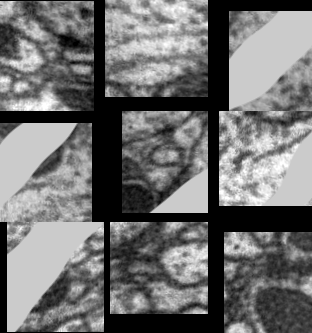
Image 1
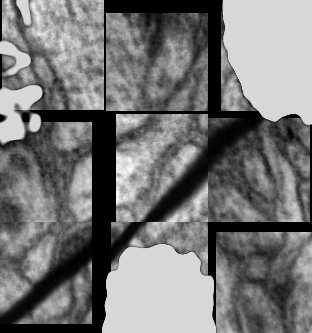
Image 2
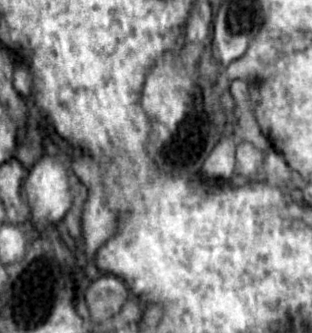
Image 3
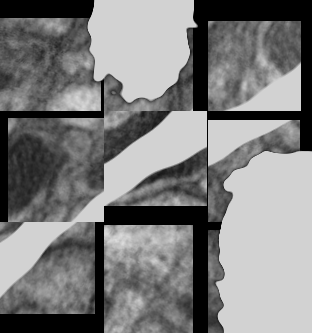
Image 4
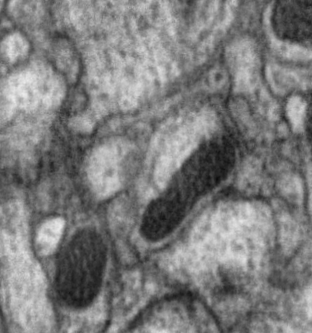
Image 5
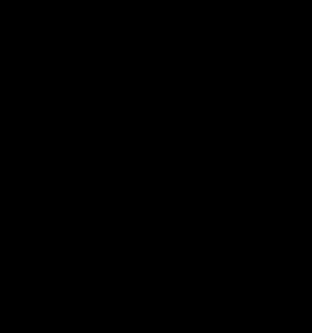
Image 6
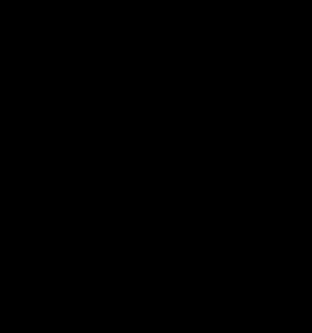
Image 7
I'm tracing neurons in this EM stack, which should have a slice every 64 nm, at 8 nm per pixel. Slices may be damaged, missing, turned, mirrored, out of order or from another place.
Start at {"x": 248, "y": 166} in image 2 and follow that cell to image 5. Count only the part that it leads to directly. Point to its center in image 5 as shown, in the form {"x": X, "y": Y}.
{"x": 290, "y": 185}

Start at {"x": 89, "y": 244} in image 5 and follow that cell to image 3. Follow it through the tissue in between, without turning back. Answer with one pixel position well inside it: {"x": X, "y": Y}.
{"x": 35, "y": 315}

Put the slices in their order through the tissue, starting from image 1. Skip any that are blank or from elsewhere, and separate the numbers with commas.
1, 3, 5, 4, 2

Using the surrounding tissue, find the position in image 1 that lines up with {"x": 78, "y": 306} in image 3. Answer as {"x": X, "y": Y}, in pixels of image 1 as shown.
{"x": 306, "y": 267}

